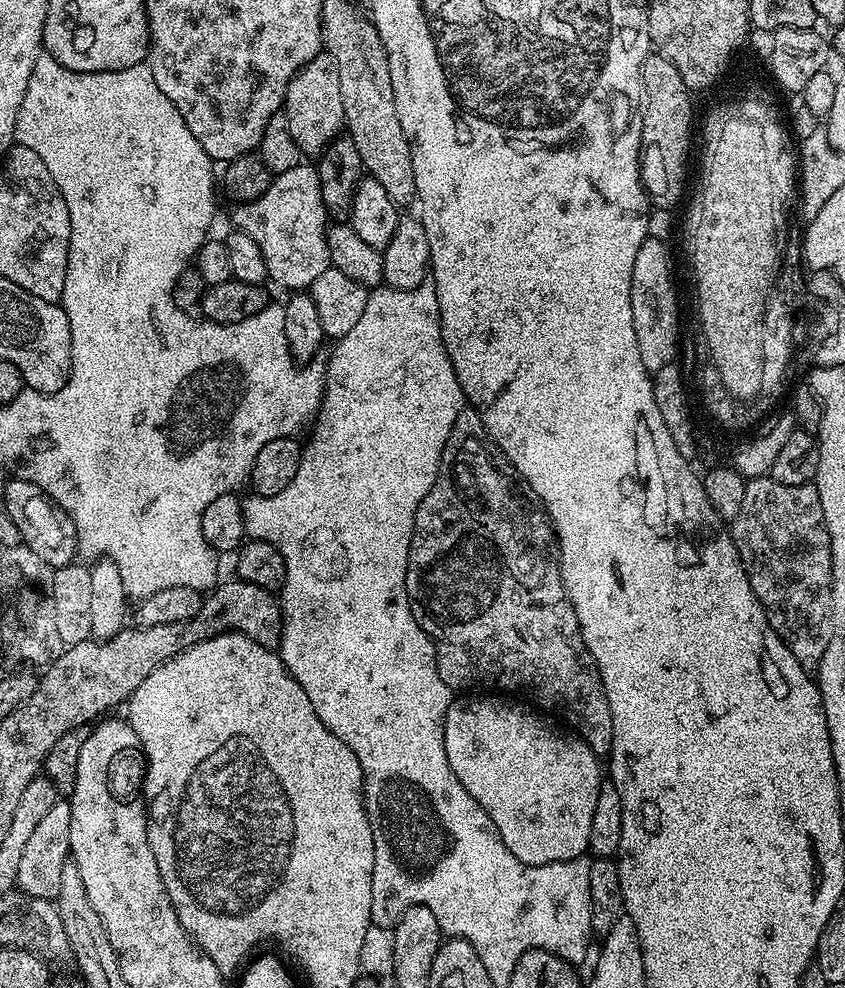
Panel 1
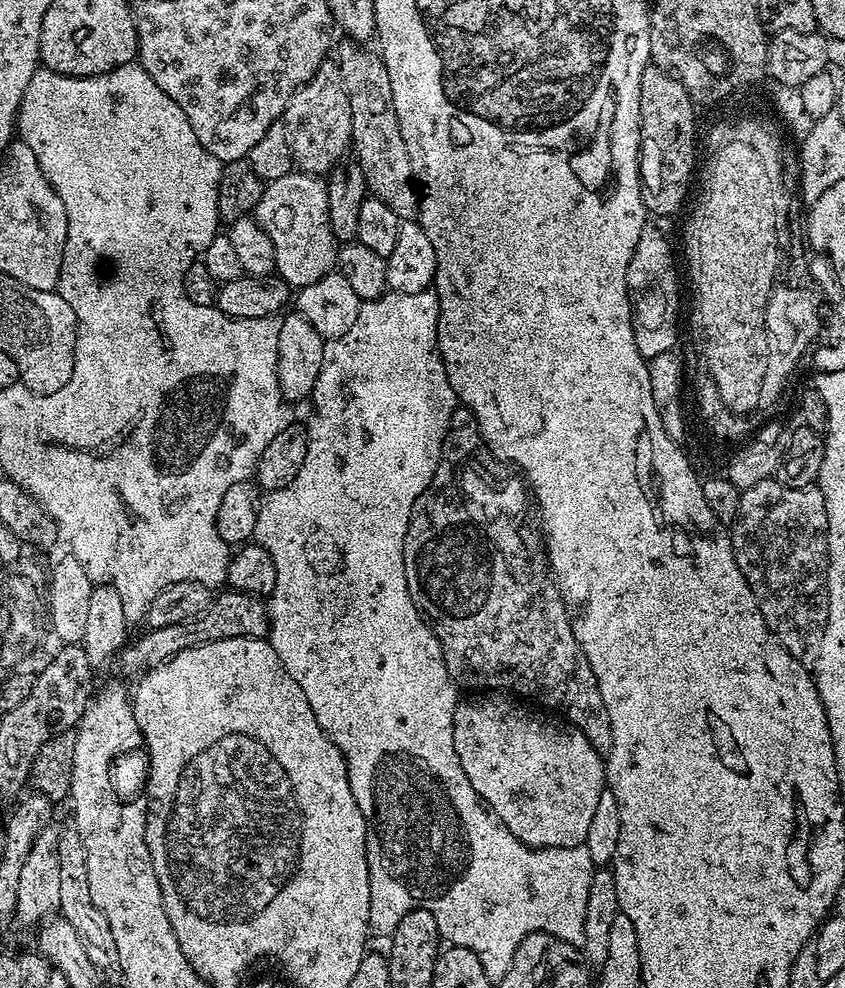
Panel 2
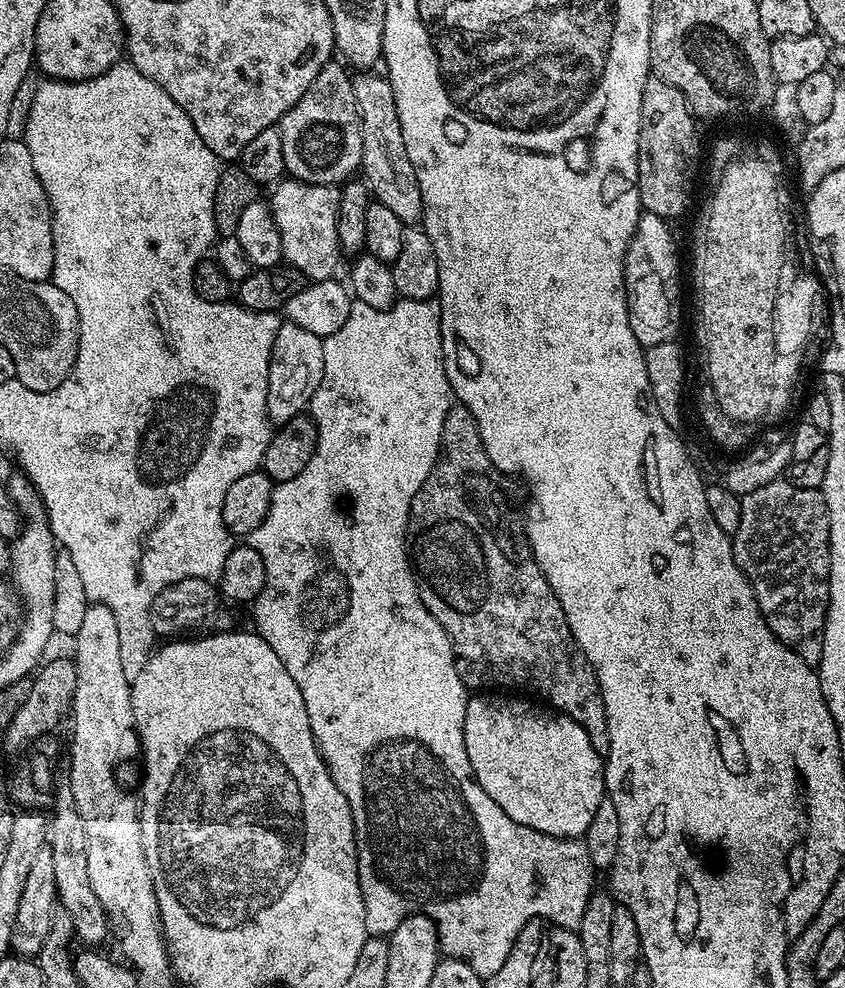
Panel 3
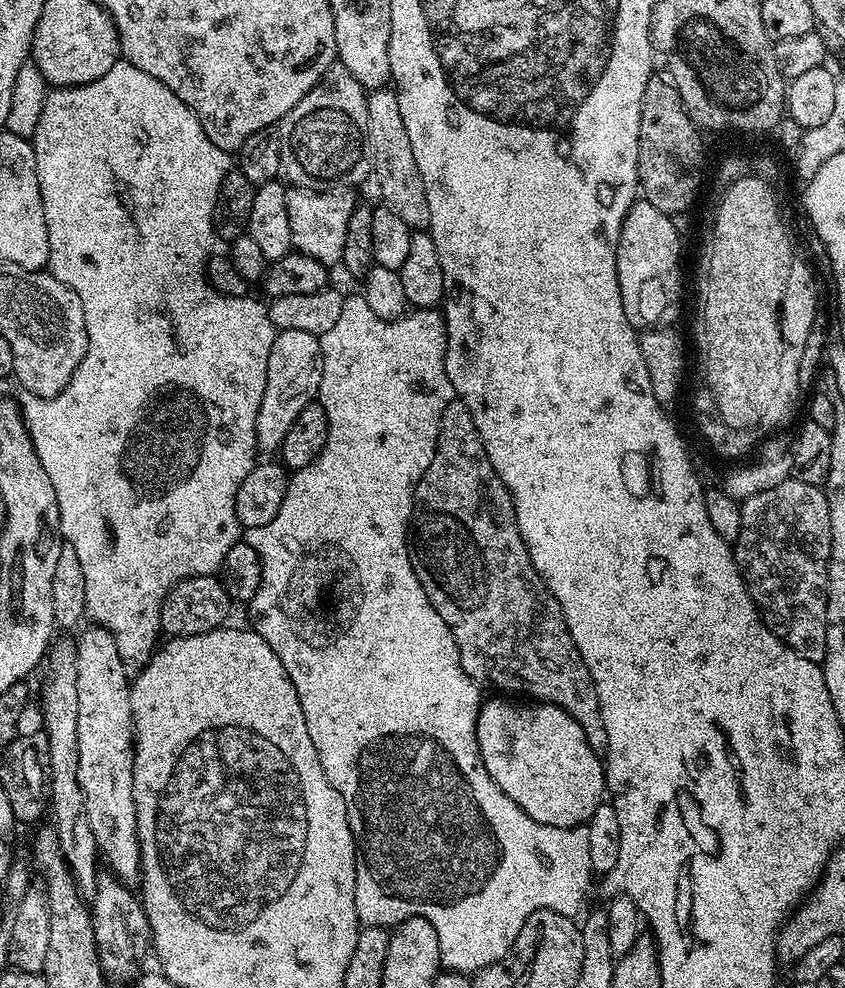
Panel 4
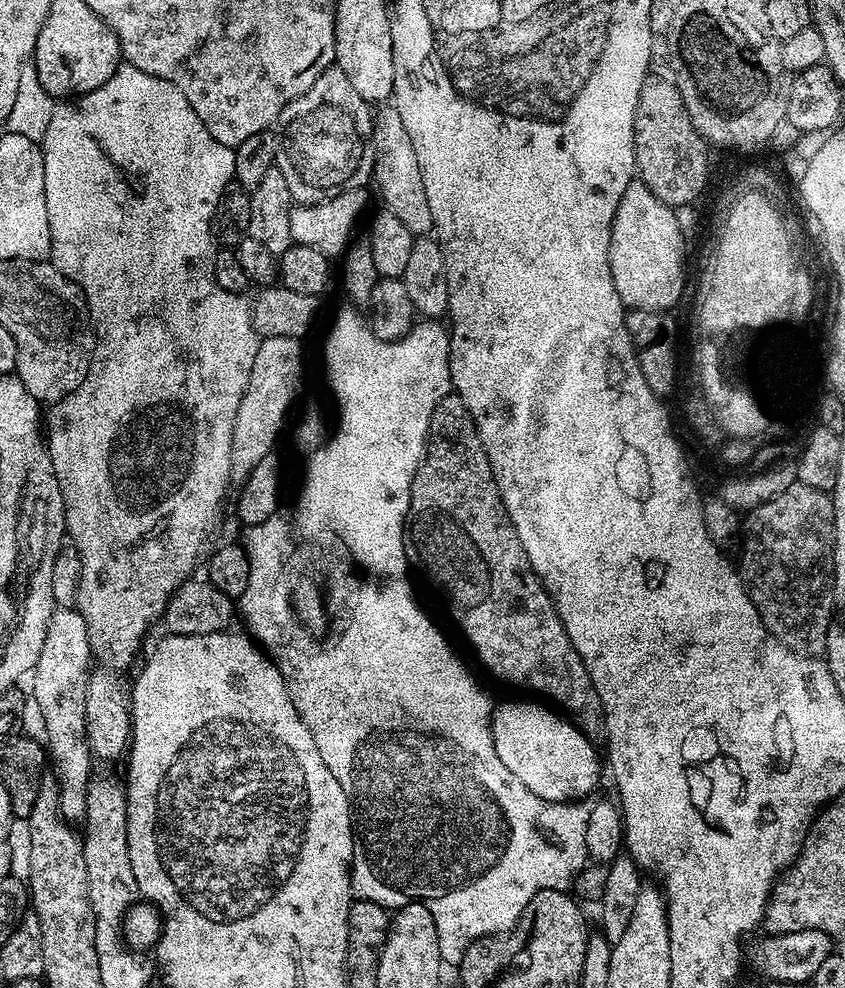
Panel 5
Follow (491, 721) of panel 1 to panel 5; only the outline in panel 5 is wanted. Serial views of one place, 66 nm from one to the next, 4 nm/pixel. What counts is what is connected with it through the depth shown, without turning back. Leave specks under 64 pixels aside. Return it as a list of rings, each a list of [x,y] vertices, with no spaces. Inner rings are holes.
[[[532,698],[508,700],[505,704],[497,703],[492,714],[492,737],[498,762],[502,764],[509,777],[519,787],[525,788],[532,796],[548,806],[568,806],[571,800],[580,800],[596,788],[602,772],[602,756],[596,753],[593,741],[580,733],[579,728],[561,714],[555,707]]]

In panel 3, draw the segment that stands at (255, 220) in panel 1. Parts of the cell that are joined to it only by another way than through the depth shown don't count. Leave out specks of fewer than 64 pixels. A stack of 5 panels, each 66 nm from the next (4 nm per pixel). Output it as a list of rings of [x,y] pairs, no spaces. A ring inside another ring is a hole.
[[[284,178],[271,189],[270,207],[278,234],[282,234],[282,254],[291,267],[296,268],[309,281],[331,280],[337,275],[336,267],[342,261],[340,243],[338,242],[338,206],[340,205],[340,188],[330,184],[307,184],[301,180]]]

